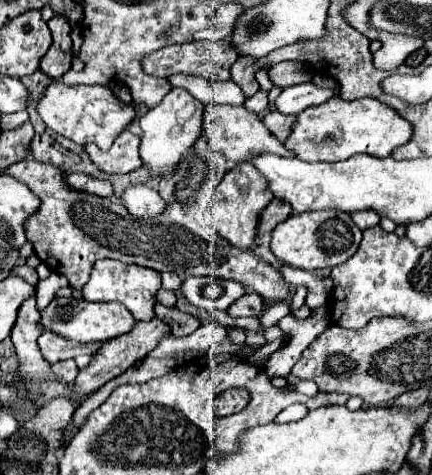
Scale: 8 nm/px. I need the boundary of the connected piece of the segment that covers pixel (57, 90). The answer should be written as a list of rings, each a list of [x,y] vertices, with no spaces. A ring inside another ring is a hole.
[[[52,82],[46,88],[44,98],[38,102],[38,114],[54,132],[82,146],[94,142],[102,150],[110,148],[116,136],[122,134],[136,118],[134,106],[120,102],[108,86],[64,86],[62,82]]]

